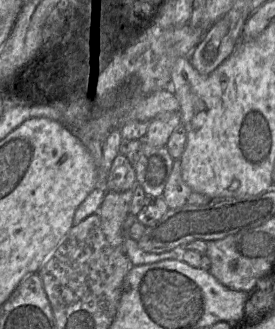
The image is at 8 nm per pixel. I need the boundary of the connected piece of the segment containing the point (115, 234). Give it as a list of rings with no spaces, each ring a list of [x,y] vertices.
[[[133,190],[122,193],[106,192],[106,196],[99,208],[102,231],[107,241],[114,248],[123,248],[123,223],[130,213]]]

